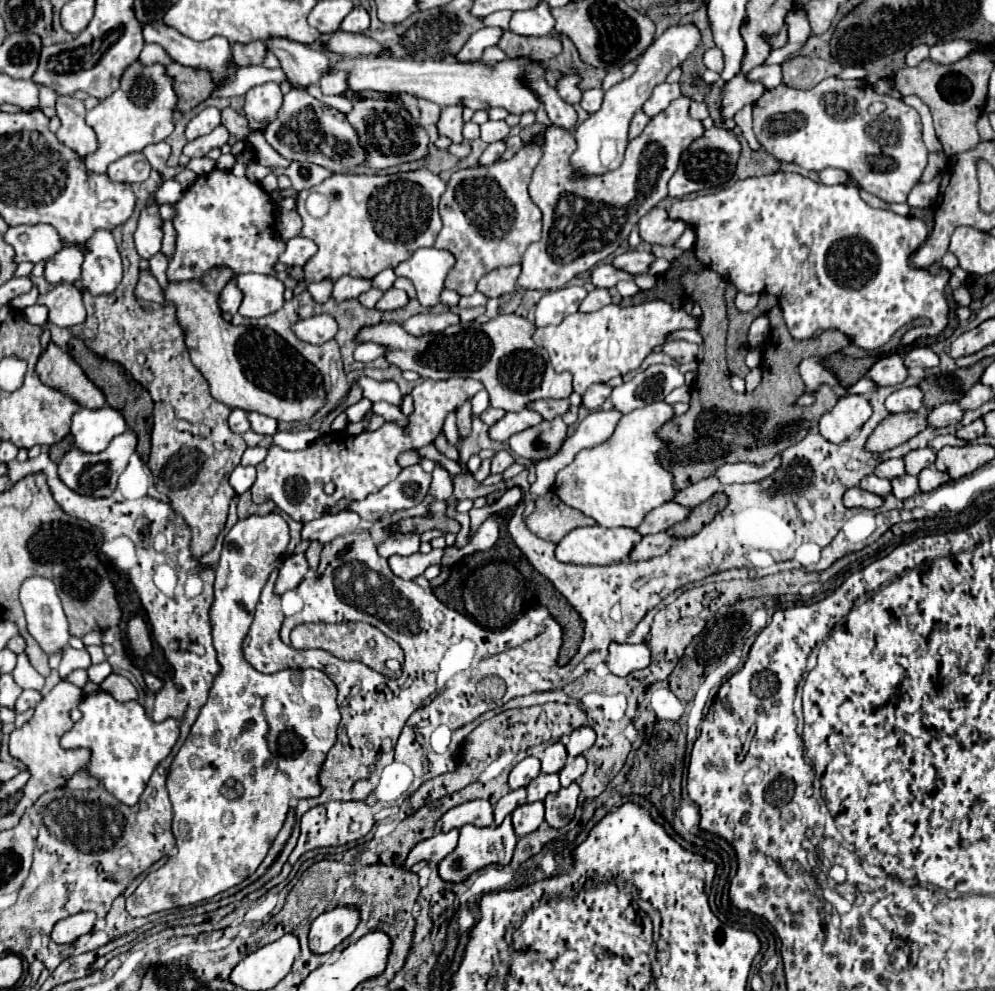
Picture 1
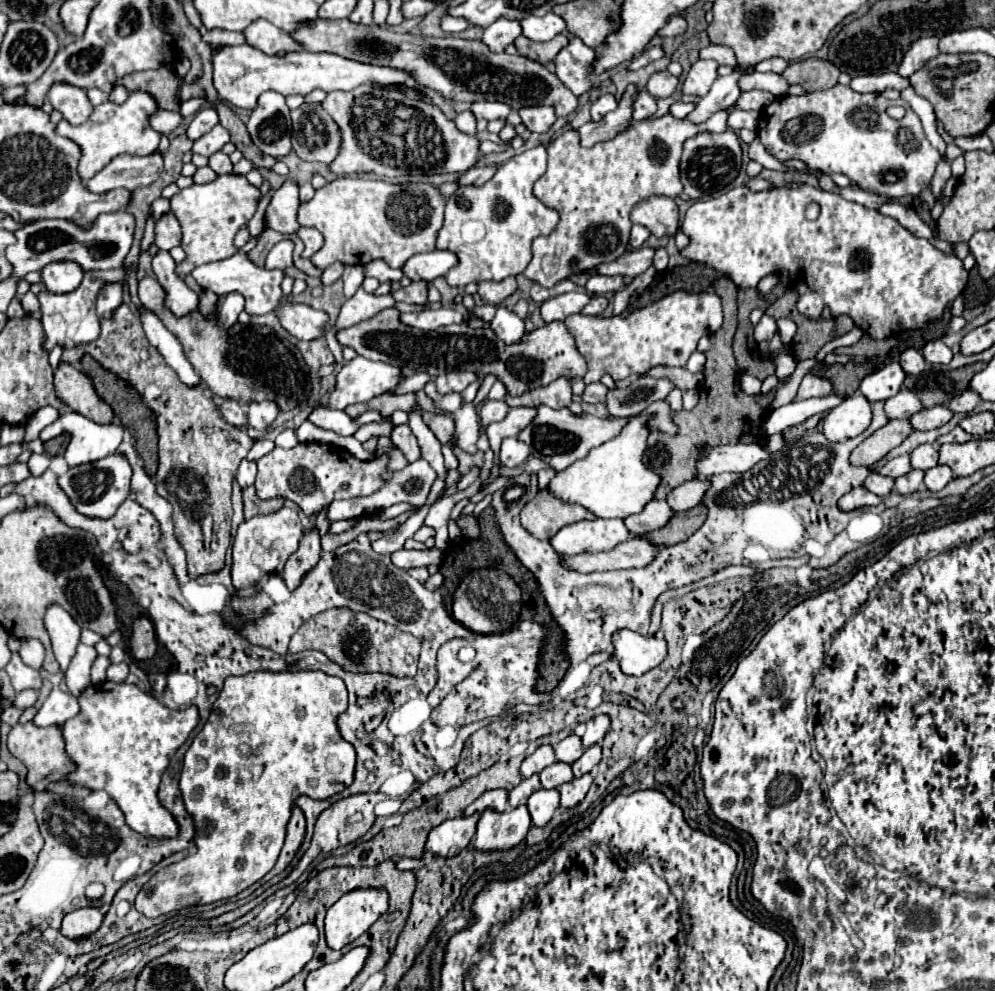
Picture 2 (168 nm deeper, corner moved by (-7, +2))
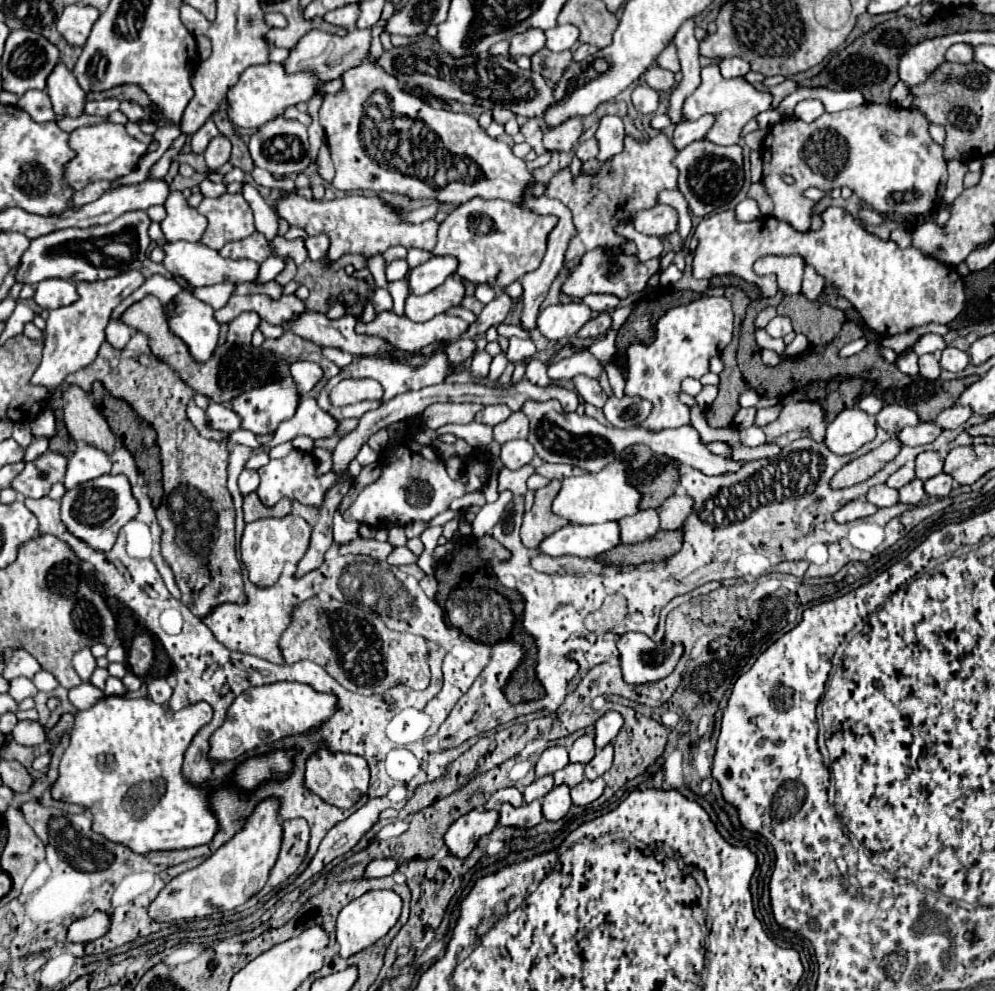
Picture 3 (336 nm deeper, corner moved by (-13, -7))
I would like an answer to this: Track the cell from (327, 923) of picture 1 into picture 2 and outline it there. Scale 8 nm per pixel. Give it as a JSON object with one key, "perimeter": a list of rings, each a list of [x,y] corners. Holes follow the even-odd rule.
{"perimeter":[[[358,888],[344,894],[326,914],[326,942],[332,950],[342,950],[346,944],[362,936],[388,910],[388,892],[384,888]]]}

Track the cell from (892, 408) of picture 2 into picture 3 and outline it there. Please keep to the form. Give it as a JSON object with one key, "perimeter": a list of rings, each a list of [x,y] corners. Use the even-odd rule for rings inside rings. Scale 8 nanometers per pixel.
{"perimeter":[[[884,405],[884,409],[876,415],[876,425],[882,427],[890,435],[898,435],[906,425],[918,425],[918,415],[902,405]]]}

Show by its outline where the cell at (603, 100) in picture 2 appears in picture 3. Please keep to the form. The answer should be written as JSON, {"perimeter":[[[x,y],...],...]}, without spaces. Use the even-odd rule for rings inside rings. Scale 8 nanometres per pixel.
{"perimeter":[[[606,115],[600,119],[600,127],[596,131],[596,139],[600,143],[600,153],[596,159],[606,161],[622,151],[622,139],[624,139],[624,123],[618,115]]]}

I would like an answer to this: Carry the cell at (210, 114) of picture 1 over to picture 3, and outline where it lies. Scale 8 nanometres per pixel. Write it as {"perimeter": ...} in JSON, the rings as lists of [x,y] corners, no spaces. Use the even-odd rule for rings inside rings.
{"perimeter":[[[208,119],[208,121],[192,135],[192,139],[190,139],[192,151],[194,151],[194,153],[204,153],[206,147],[208,147],[208,143],[210,143],[210,139],[212,139],[212,137],[218,137],[218,135],[220,135],[218,127],[214,125],[212,119]]]}

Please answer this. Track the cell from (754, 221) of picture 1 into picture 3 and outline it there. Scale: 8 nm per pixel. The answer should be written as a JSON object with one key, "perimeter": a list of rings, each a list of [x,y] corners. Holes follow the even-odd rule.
{"perimeter":[[[826,207],[820,213],[824,225],[818,231],[796,231],[790,223],[760,217],[756,221],[738,221],[734,209],[706,215],[694,229],[698,247],[694,249],[692,275],[696,279],[710,279],[712,275],[738,275],[754,283],[762,297],[776,293],[774,275],[760,277],[752,265],[764,255],[800,255],[806,265],[814,267],[824,277],[826,287],[832,287],[838,297],[848,299],[860,313],[864,323],[878,335],[898,335],[928,323],[954,321],[966,303],[964,281],[956,267],[938,263],[934,257],[922,255],[916,247],[900,249],[892,239],[880,239],[868,233],[858,219],[842,207]]]}

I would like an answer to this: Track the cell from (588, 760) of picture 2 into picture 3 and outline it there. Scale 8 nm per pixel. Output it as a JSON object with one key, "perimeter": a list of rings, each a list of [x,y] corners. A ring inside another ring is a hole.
{"perimeter":[[[606,745],[604,749],[596,751],[594,759],[584,767],[584,777],[588,781],[594,781],[598,779],[600,775],[604,775],[612,765],[612,745]]]}

